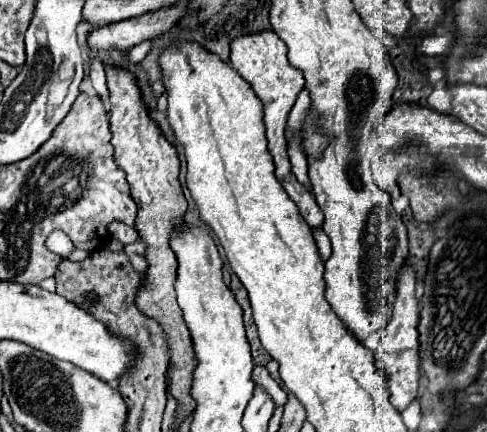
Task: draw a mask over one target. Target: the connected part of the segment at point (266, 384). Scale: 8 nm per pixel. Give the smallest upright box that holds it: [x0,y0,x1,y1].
[252,364,286,406]

